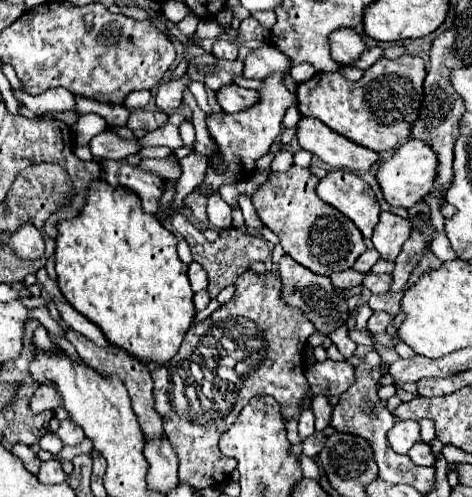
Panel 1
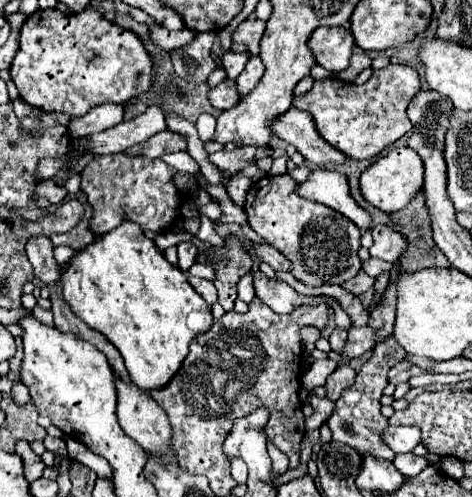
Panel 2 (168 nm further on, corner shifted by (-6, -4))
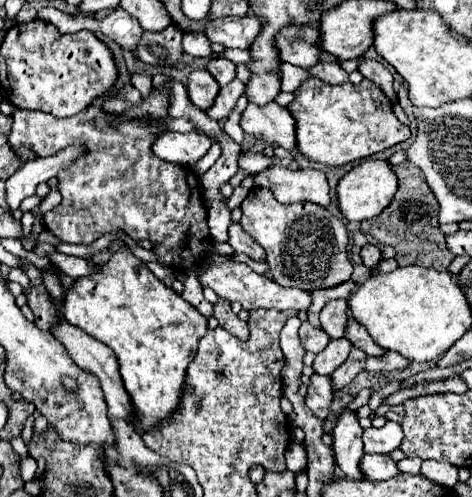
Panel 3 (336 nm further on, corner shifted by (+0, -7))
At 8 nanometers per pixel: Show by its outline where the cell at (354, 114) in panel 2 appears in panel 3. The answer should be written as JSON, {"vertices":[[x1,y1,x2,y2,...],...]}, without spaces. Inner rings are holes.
{"vertices":[[311,76,295,90,295,100,287,108,297,124,299,152,309,160,329,166,341,166,367,158,389,146,405,142,411,136,409,126,395,118,391,100,373,80,367,78,363,78,357,86,351,82,331,86]]}

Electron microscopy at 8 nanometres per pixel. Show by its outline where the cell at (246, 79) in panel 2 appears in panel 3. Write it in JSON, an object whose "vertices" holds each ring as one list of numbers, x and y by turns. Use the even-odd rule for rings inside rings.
{"vertices":[[237,78,231,80,227,86,223,86,217,100,215,100,215,104,213,104,213,108,207,110,209,118,225,120,231,114,231,110,235,108,237,100,243,96,243,92,245,92,245,84,241,80,237,80]]}

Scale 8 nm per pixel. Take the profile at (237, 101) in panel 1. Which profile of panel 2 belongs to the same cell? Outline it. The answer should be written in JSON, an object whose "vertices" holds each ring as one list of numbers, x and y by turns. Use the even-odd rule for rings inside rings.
{"vertices":[[225,79,217,87,209,89,209,103,217,109,231,109,239,103,239,93,235,89,235,81]]}

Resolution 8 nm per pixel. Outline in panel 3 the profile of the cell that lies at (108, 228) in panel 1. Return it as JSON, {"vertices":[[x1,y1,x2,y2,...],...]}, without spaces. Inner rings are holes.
{"vertices":[[115,240,109,246,111,258,103,264,91,264,91,274,77,278,75,284,65,290,63,300,63,316,69,324,81,328,95,340,107,344,119,362,119,372,123,376,127,392,133,396,133,406,141,416,141,424,133,424,135,428,149,430,165,420,177,408,177,400,181,398,181,386,185,380,185,372,189,362,193,360,193,352,197,350,197,342,207,332,207,318,197,312,189,302,185,302,173,288,165,286,155,274,133,256,129,246,121,240]]}

